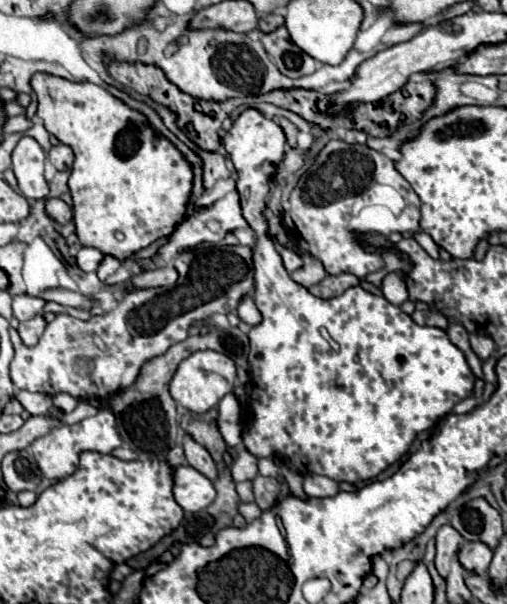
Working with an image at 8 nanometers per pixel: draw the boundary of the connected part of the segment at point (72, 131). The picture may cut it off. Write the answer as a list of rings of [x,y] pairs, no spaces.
[[[35,73],[31,85],[39,99],[37,115],[43,119],[45,129],[61,143],[69,145],[75,153],[69,189],[73,197],[73,219],[81,245],[95,247],[101,253],[117,259],[127,259],[139,249],[149,247],[153,241],[167,237],[183,219],[191,195],[193,173],[185,157],[165,137],[157,137],[147,123],[141,123],[141,139],[131,139],[135,123],[123,121],[123,105],[117,105],[117,99],[107,95],[103,87],[89,81],[67,81],[49,73]]]

